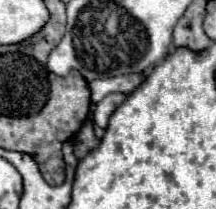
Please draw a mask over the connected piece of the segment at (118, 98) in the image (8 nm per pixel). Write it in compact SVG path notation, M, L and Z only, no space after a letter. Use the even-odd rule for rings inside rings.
M110 93L110 95L106 95L106 97L98 103L98 107L96 107L96 111L94 111L94 123L104 129L104 127L108 125L110 115L112 115L114 109L116 109L116 105L120 105L124 99L126 99L124 93Z

